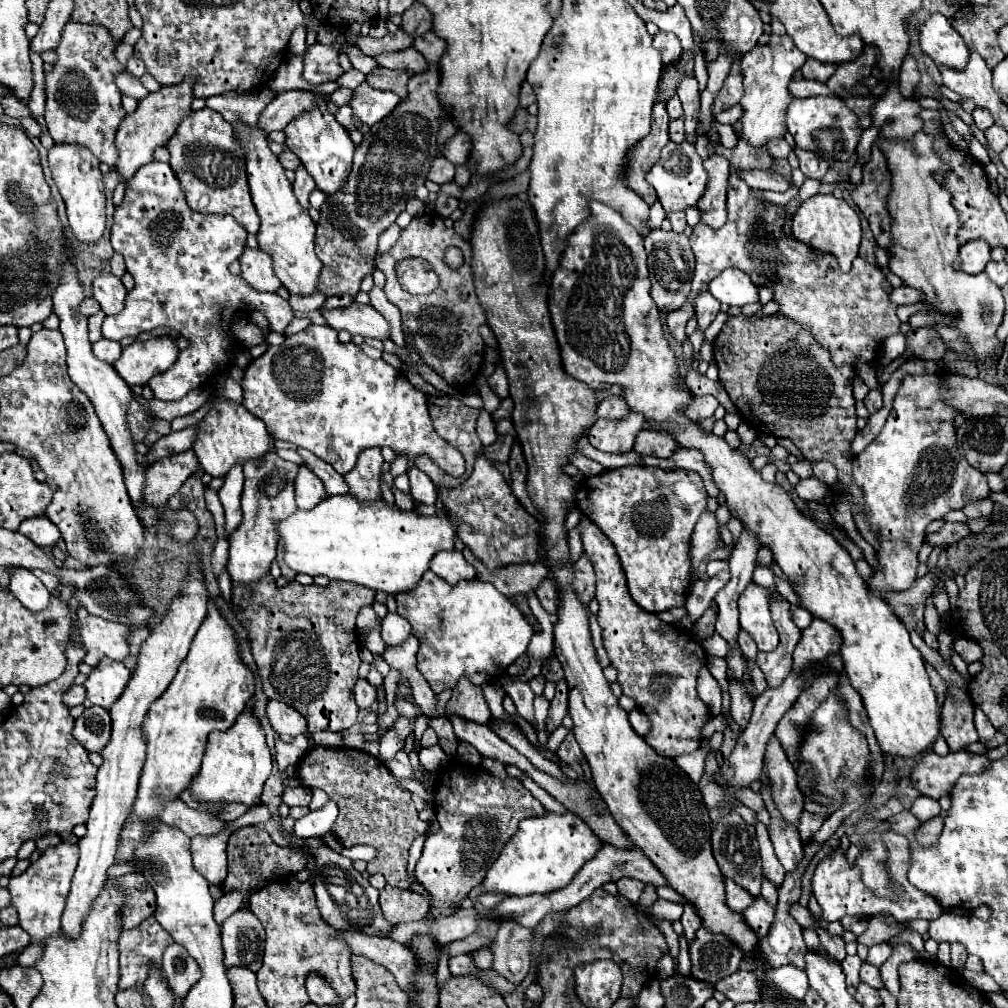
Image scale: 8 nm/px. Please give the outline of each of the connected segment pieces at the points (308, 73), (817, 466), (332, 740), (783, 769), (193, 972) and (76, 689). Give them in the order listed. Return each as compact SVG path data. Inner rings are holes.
M315 42L303 58L303 78L309 84L323 84L329 80L337 80L343 74L339 66L339 50Z
M813 462L813 476L821 476L825 484L833 484L837 478L837 468L831 462Z
M320 731L312 734L313 742L318 746L339 748L341 746L341 736L339 733L330 731Z
M773 736L767 742L765 750L765 764L769 770L769 788L773 802L781 814L781 818L795 826L799 824L801 812L803 812L803 794L797 788L797 774L781 748L781 742L777 736Z
M171 944L163 954L163 970L175 998L185 998L189 988L201 978L197 962L181 944Z
M71 686L67 692L65 692L65 704L71 708L71 706L79 706L85 702L85 688L83 686Z

